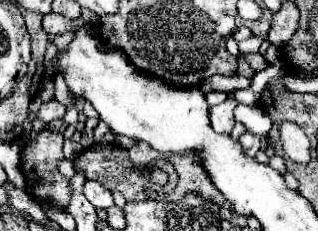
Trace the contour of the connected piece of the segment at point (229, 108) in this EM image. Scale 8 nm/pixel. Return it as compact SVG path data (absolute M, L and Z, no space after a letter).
M227 97L223 103L211 107L211 123L217 133L231 133L235 125L235 107L239 103L233 97Z

